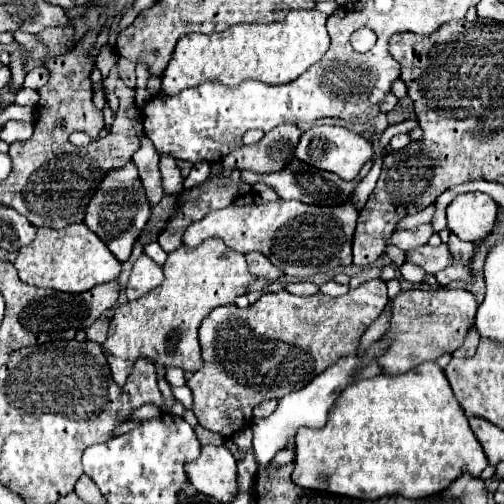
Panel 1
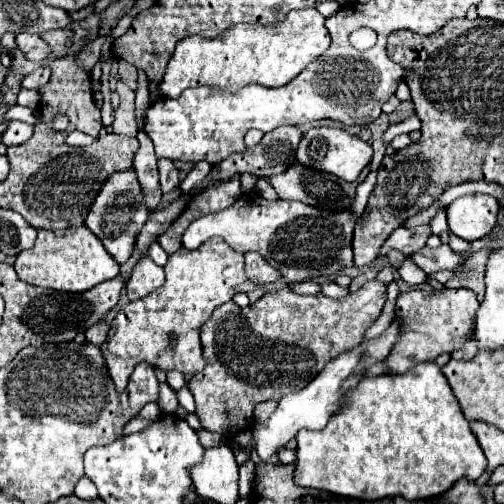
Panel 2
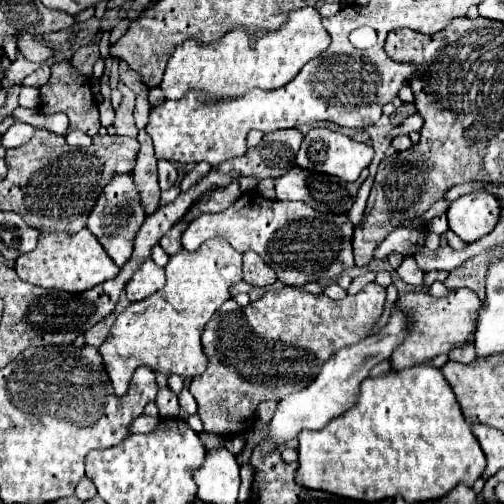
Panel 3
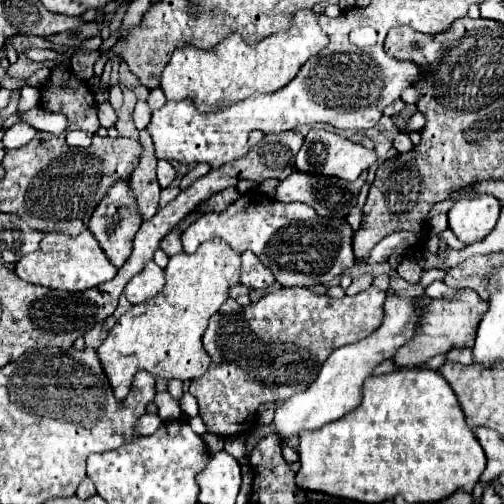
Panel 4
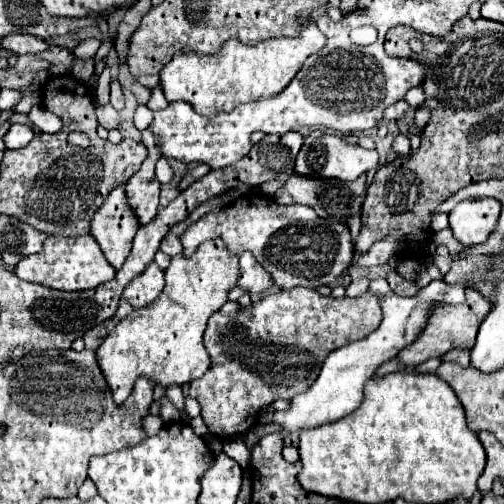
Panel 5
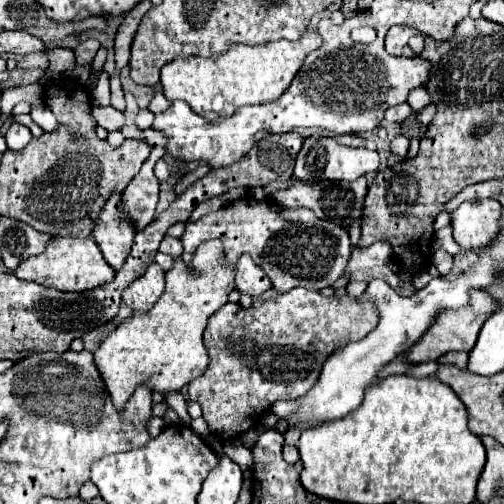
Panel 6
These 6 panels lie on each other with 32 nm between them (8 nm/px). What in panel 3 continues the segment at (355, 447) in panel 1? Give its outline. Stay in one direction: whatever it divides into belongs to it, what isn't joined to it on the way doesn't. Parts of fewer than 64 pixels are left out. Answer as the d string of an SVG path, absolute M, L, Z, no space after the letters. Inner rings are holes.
M428 362L402 372L366 378L350 410L330 420L322 430L304 430L298 434L296 484L364 502L378 502L398 494L404 496L406 502L442 498L460 482L472 486L482 476L484 468L486 456L476 436L470 432L470 424L464 420L450 384L444 380L442 372Z

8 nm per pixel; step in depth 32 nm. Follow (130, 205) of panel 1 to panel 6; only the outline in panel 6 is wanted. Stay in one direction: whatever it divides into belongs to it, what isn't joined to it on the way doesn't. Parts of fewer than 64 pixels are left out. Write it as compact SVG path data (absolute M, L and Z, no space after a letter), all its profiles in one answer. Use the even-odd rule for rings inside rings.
M114 192L104 204L92 230L96 244L114 270L120 270L124 260L128 258L134 234L136 226L132 224L132 220L124 218L122 212L122 192Z

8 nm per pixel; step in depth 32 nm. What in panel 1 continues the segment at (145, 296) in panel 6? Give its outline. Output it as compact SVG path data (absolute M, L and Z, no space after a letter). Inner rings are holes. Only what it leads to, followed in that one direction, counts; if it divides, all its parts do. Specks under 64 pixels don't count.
M140 254L140 258L132 264L132 270L130 270L130 278L128 278L128 286L126 286L128 300L136 300L136 298L144 296L152 288L160 286L162 280L164 280L162 268L146 254Z

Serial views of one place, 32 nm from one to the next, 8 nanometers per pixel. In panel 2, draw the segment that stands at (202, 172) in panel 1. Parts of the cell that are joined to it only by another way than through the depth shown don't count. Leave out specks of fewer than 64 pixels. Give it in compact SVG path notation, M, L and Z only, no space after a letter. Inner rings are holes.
M206 161L198 162L192 171L184 178L180 184L183 193L188 193L192 188L200 184L212 170L212 165Z

